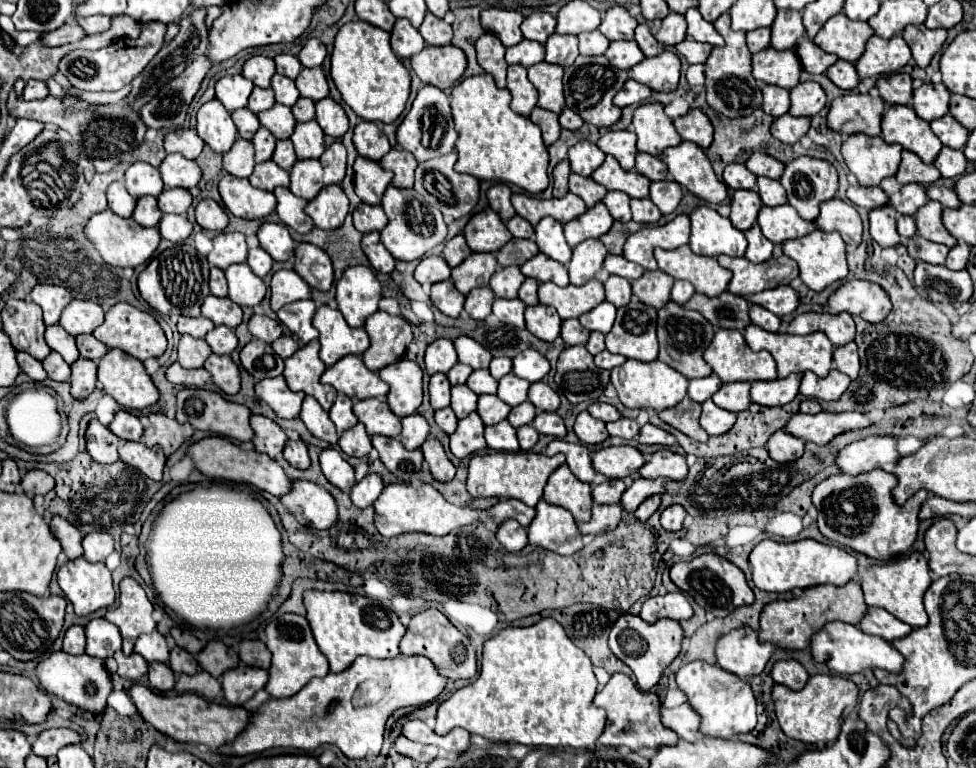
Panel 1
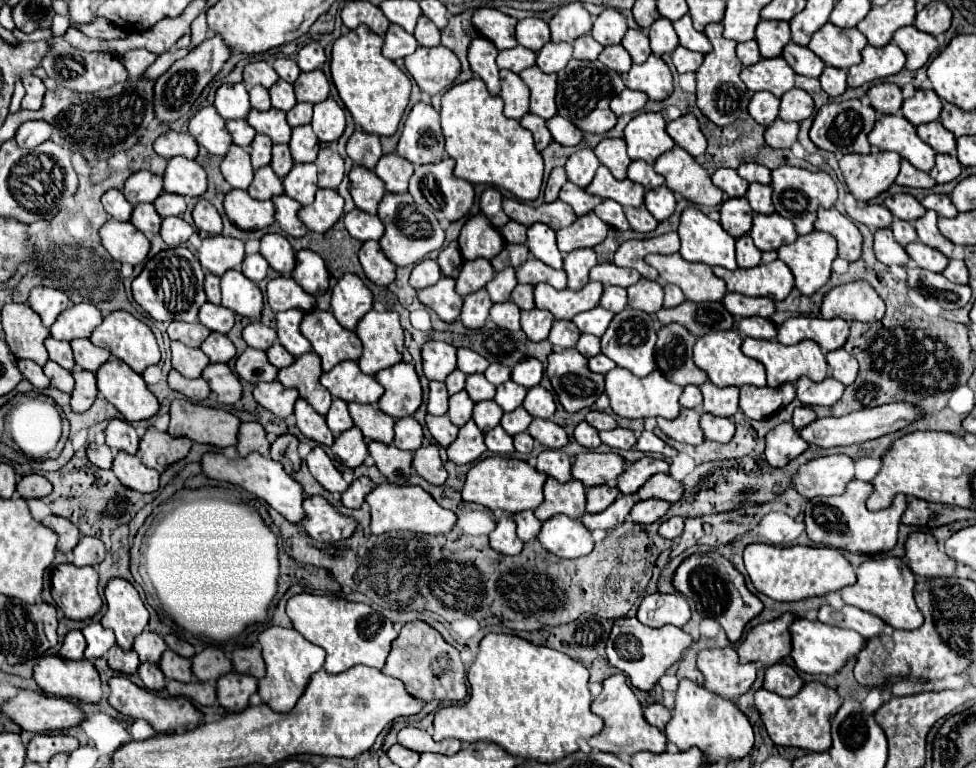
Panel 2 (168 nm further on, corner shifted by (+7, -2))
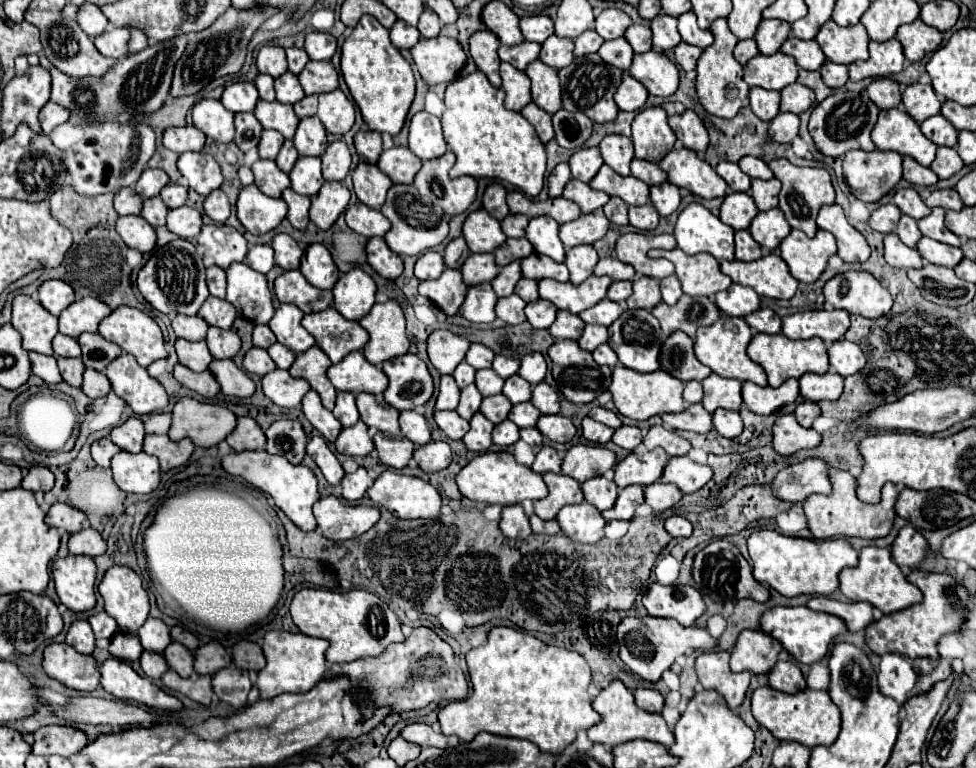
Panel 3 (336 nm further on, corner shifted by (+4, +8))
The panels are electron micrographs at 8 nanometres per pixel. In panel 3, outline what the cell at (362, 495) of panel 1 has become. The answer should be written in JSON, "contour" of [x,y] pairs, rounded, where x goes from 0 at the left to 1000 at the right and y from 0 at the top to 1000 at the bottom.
{"contour":[[[367,608],[365,616],[359,616],[350,624],[350,647],[355,652],[367,652],[381,629],[383,626],[379,624],[377,613],[373,608]]]}

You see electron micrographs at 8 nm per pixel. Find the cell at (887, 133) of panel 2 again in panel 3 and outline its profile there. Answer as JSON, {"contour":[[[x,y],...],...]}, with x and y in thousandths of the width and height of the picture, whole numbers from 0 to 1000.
{"contour":[[[920,139],[902,145],[900,158],[893,168],[893,184],[898,194],[932,202],[947,217],[953,215],[959,202],[959,189],[949,181],[943,171],[943,163]]]}

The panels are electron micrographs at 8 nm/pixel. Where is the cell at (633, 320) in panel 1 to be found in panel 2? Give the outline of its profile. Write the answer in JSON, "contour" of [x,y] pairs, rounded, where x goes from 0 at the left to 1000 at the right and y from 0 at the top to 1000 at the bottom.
{"contour":[[[640,400],[634,410],[628,413],[624,428],[616,439],[616,457],[624,467],[628,467],[634,478],[644,480],[649,488],[663,491],[667,483],[671,483],[671,465],[669,465],[671,444],[673,444],[673,434],[671,434],[669,413],[665,408]]]}

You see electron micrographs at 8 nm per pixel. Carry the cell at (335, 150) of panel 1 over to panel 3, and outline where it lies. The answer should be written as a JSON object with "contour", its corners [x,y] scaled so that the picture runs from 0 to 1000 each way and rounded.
{"contour":[[[342,184],[330,202],[330,228],[334,236],[352,236],[359,223],[359,197],[352,184]]]}

